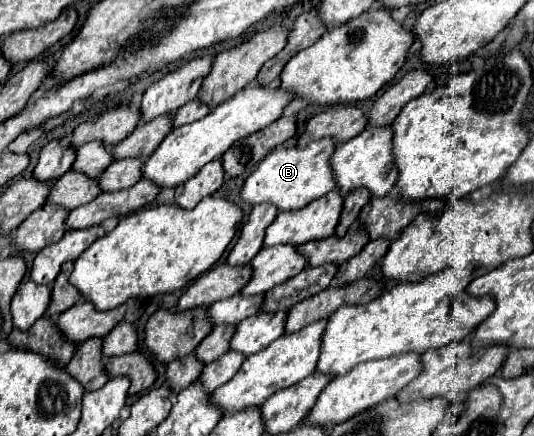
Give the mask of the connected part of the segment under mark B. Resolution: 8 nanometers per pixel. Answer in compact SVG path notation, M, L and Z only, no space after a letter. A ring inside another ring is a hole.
M322 138L306 144L304 148L276 148L272 150L260 164L258 168L246 178L244 188L242 188L242 198L250 202L252 206L270 202L276 204L278 210L300 210L318 196L324 196L330 190L336 190L336 180L334 172L330 166L330 158L336 150L336 144L332 138Z

